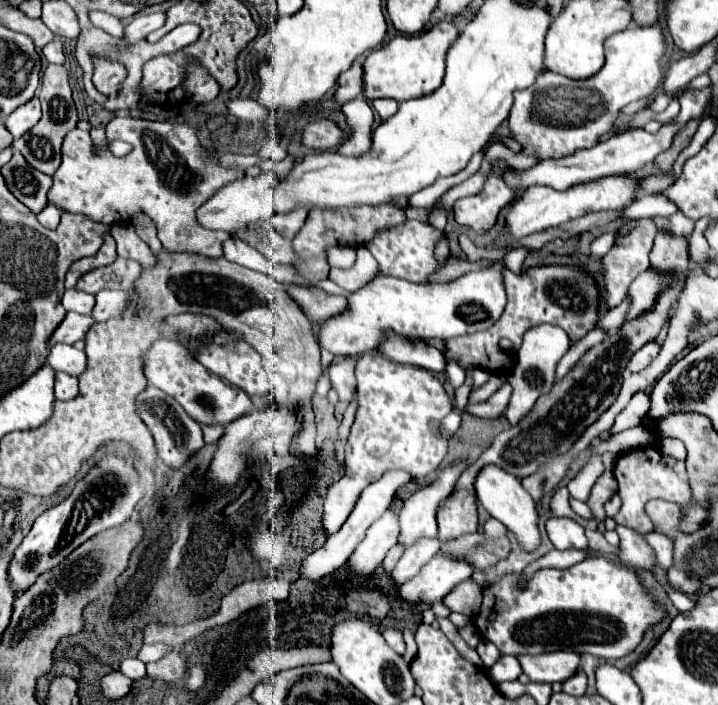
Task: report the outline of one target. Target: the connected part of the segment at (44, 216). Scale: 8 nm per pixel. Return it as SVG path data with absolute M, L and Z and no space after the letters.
M47 205L47 207L37 215L37 219L39 219L39 223L41 223L43 227L47 227L47 229L57 229L57 225L59 225L59 215L61 215L61 211L55 209L55 205Z

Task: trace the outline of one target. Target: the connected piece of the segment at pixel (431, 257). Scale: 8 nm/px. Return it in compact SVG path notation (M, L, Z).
M405 221L405 225L397 225L395 229L387 229L387 233L379 233L379 237L373 237L367 249L373 253L373 257L379 263L379 275L401 277L413 283L431 283L429 275L443 269L449 259L459 259L457 253L449 253L445 261L437 259L435 247L441 239L445 239L445 233L435 229L433 225L421 221Z

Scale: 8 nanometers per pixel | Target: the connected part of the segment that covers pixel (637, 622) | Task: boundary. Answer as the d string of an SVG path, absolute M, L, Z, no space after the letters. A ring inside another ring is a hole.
M589 557L567 569L541 569L525 591L515 587L519 575L505 575L501 583L483 589L483 605L473 619L481 637L495 643L503 655L575 651L603 659L631 653L649 625L665 617L665 609L643 591L637 575L603 557Z

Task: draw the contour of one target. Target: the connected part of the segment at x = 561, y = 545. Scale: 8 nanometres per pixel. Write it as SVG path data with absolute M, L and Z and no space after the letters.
M551 517L547 519L547 535L557 549L587 549L587 537L583 527L573 519Z

